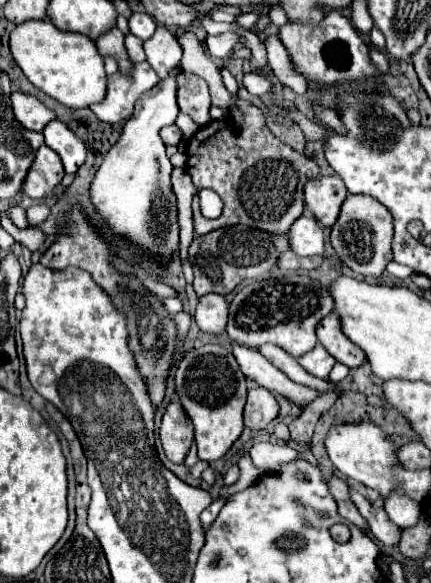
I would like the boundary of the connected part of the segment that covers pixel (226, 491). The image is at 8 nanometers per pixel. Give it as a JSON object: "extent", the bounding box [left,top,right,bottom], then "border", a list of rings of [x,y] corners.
{"extent":[220,454,262,498],"border":[[[244,454],[238,464],[240,464],[240,478],[238,478],[238,482],[232,484],[232,486],[220,488],[220,498],[228,498],[228,496],[232,496],[236,492],[242,492],[244,488],[248,488],[250,484],[254,484],[262,476],[262,470],[256,470],[256,466],[252,464],[252,460],[250,460],[248,454]]]}

